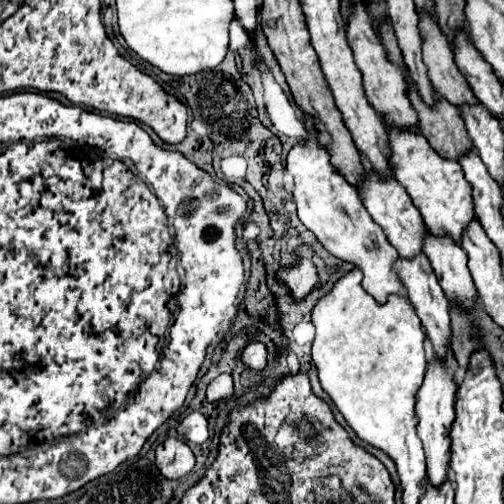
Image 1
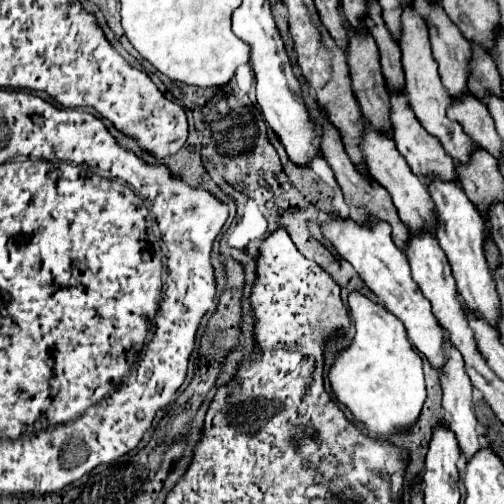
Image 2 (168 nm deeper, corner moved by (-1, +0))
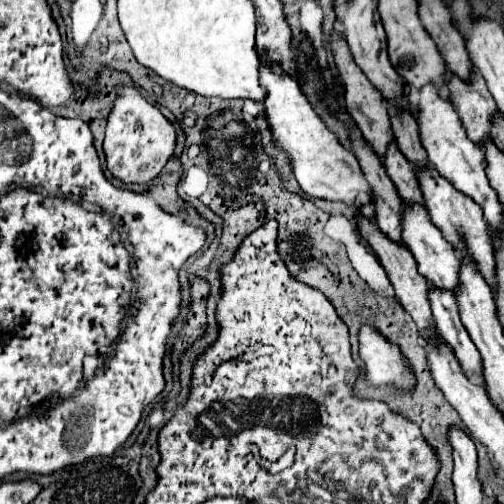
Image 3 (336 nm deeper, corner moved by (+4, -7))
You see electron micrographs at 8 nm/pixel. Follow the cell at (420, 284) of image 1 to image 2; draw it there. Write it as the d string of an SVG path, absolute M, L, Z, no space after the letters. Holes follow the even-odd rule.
M450 340L444 344L446 352L448 352L448 362L444 366L444 372L440 374L442 380L442 390L444 390L444 400L442 400L442 414L444 414L444 422L452 428L452 432L456 432L456 440L460 444L460 450L466 458L470 458L472 454L476 454L476 450L480 448L480 436L476 432L476 416L474 416L474 406L472 406L472 384L470 378L464 370L464 360L460 356L460 352L450 344Z

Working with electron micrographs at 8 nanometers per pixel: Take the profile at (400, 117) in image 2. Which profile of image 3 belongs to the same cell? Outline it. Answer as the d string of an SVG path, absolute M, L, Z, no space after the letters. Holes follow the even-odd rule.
M425 165L425 167L415 167L415 177L417 177L417 183L419 183L419 189L421 189L421 195L423 195L423 205L425 209L429 211L429 217L435 225L441 227L441 231L445 233L445 237L449 239L451 245L455 245L455 249L461 247L459 243L459 235L463 233L465 237L465 245L471 253L471 257L477 261L477 267L479 271L483 273L485 281L495 287L495 261L493 261L493 245L491 245L491 237L489 237L489 227L487 227L487 221L483 219L483 211L477 203L471 201L471 197L463 195L461 191L457 191L453 187L451 181L447 181L443 175L439 175L439 171L431 165Z

